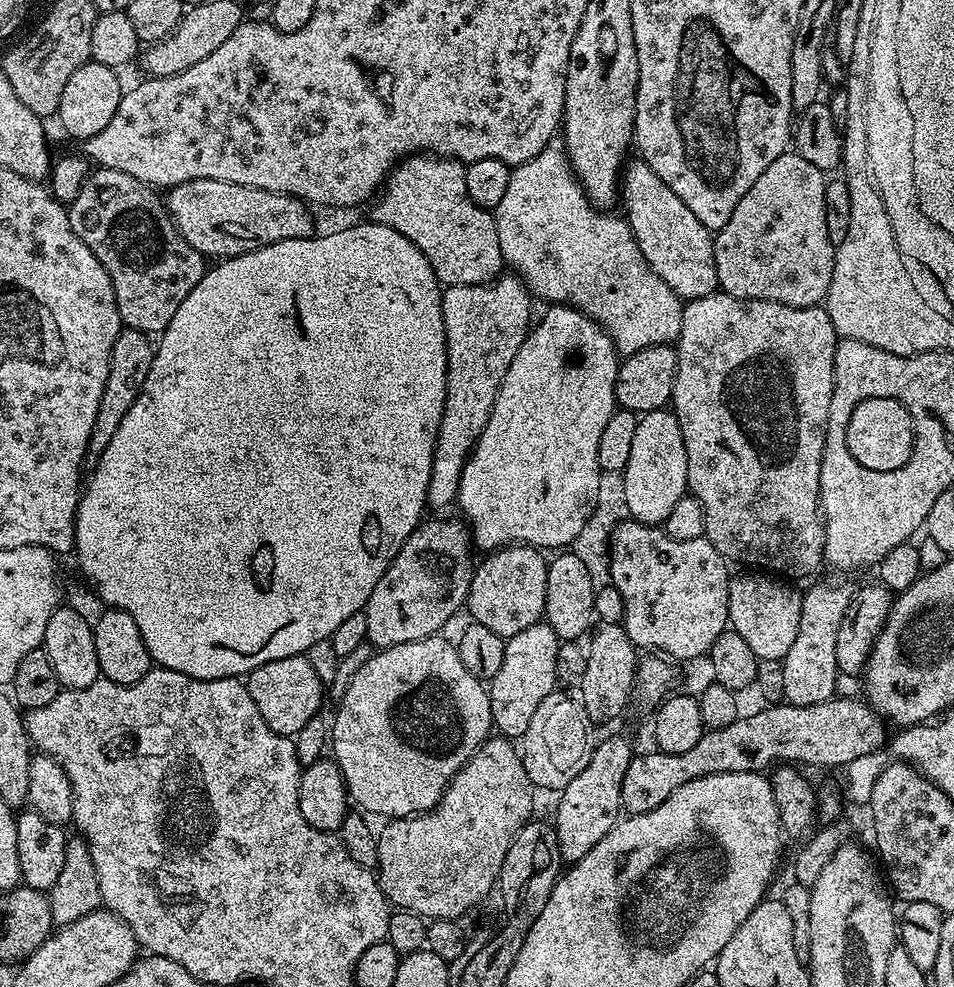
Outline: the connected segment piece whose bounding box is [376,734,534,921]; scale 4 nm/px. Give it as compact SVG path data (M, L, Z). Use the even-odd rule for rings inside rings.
M499 734L485 740L484 745L466 762L466 766L458 770L440 801L430 811L422 812L419 816L389 819L385 823L388 825L379 829L376 837L376 868L380 888L389 905L413 912L429 921L459 921L463 912L470 911L491 888L493 891L497 887L510 842L514 842L518 830L522 830L522 826L533 819L532 793L534 787L527 777L517 745Z

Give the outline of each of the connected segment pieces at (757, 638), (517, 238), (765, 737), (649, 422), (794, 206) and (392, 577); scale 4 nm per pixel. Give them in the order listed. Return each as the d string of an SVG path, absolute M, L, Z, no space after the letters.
M752 574L756 576L733 575L728 582L728 622L731 631L742 634L742 638L754 650L757 661L764 660L783 661L784 655L794 646L794 637L798 634L798 622L802 622L803 595L795 592L783 579L772 574Z
M556 138L534 158L512 168L510 186L506 186L506 195L494 209L504 263L524 281L533 297L537 301L548 300L549 305L566 304L589 316L608 333L617 353L625 357L650 346L676 341L682 330L684 304L674 290L654 274L642 250L638 250L627 219L612 214L588 201L584 187L572 173L567 152Z
M835 696L826 702L812 705L779 702L776 706L764 708L754 714L741 715L728 726L705 731L704 736L698 738L698 743L692 749L686 750L686 754L666 754L659 750L651 750L652 752L646 753L645 756L633 755L630 766L626 766L626 778L622 778L620 807L628 816L646 814L662 806L662 802L666 802L666 798L670 798L670 794L674 794L678 786L686 786L686 782L702 778L706 774L760 772L769 769L775 762L847 767L855 758L881 751L888 740L884 718L867 701L860 700Z
M659 408L653 412L643 413L636 421L636 429L634 430L634 442L630 445L630 462L626 462L622 473L624 479L624 504L628 507L627 515L631 519L636 520L639 524L650 524L653 526L663 525L666 518L670 518L670 510L674 510L674 506L678 506L678 502L688 492L688 463L686 462L686 442L682 438L682 426L678 426L678 418L675 412Z
M795 150L783 152L781 156L774 158L774 162L770 162L770 166L766 166L766 170L762 170L762 174L758 174L758 182L754 182L754 186L750 186L750 190L746 190L746 194L742 194L738 206L734 206L734 214L730 214L730 222L726 222L726 226L722 226L715 233L712 249L714 250L714 266L719 291L730 294L734 298L773 300L795 308L815 308L823 305L828 299L830 278L834 278L834 258L836 257L836 245L830 242L830 234L826 231L825 173L820 172L818 166L806 162L806 158L802 158Z
M425 519L406 538L402 550L390 562L386 574L378 578L378 586L370 594L363 612L366 614L367 643L373 644L373 649L379 650L398 646L406 642L418 642L425 640L427 636L435 636L441 631L440 627L455 614L456 611L465 607L470 590L470 582L474 571L474 545L472 534L463 519L456 520L431 520Z

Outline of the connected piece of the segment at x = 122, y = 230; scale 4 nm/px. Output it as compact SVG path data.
M97 167L89 175L87 184L80 187L74 202L67 205L67 210L74 234L78 234L78 238L90 246L94 258L98 258L98 262L106 266L106 274L110 274L121 325L149 334L163 332L166 326L170 326L170 318L174 318L178 306L182 306L186 299L186 294L190 294L198 282L202 282L206 257L180 236L161 193L138 182L138 178L130 178L130 174L122 174L122 170Z

